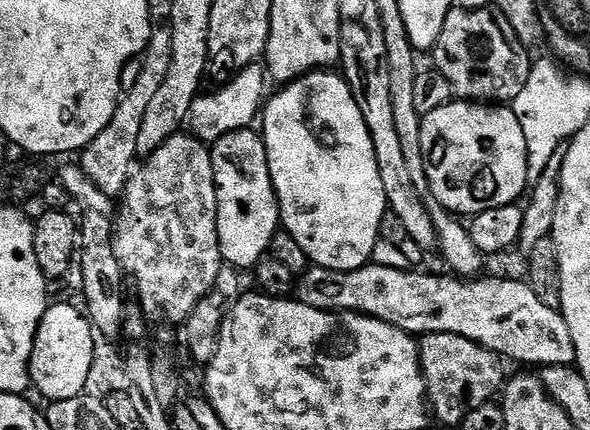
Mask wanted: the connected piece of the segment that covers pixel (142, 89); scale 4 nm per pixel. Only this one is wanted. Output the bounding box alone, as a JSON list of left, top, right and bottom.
[80,28,172,198]

